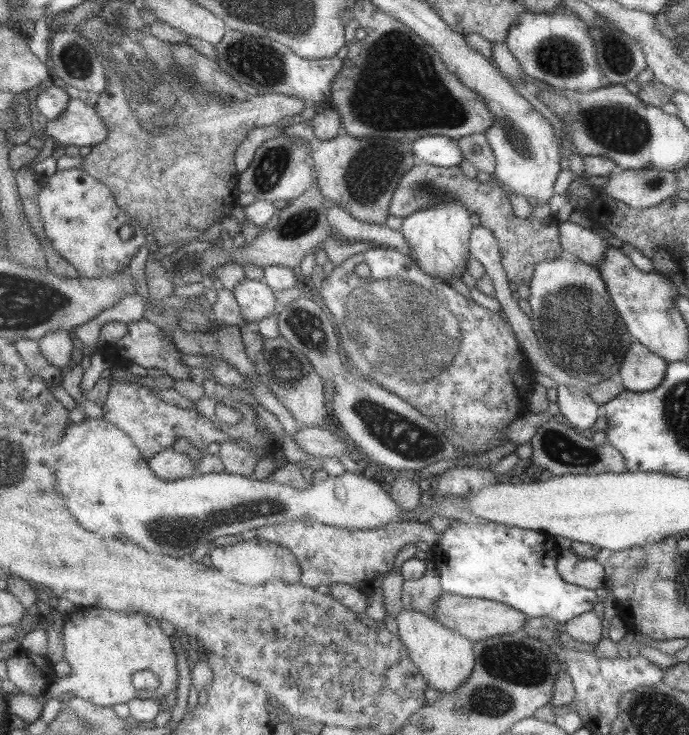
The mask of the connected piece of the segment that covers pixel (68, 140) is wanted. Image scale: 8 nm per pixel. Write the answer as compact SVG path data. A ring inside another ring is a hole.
M69 98L65 110L57 118L46 120L44 136L53 138L64 147L100 144L107 136L107 127L97 117L93 106L93 98L89 102L83 98Z

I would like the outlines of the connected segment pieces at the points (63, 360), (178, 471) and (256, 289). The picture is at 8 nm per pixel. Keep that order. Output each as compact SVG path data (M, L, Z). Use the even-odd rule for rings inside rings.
M63 329L47 332L37 340L41 355L58 369L66 369L71 365L69 356L73 350L73 344L69 332Z
M170 447L153 454L147 464L151 472L161 480L184 479L197 473L196 463L191 462L187 454L181 454Z
M244 279L232 291L245 322L259 321L274 314L277 293L262 281Z

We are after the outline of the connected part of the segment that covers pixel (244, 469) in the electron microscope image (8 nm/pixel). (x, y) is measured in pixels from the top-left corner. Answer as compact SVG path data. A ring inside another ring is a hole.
M222 442L218 457L227 474L236 474L245 478L253 478L253 470L257 459L253 452L238 442Z

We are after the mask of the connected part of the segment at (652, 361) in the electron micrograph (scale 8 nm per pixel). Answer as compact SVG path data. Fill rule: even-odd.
M633 340L624 354L618 379L623 389L647 392L659 386L668 362Z

